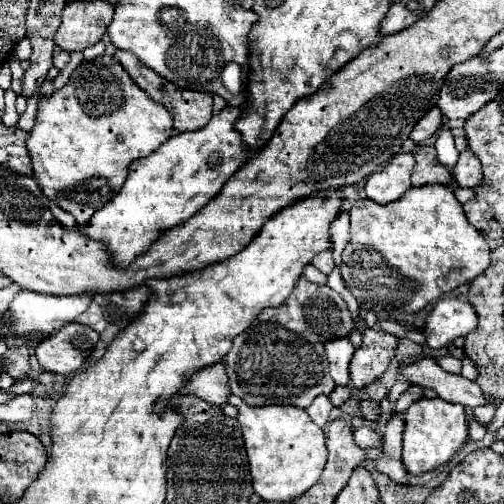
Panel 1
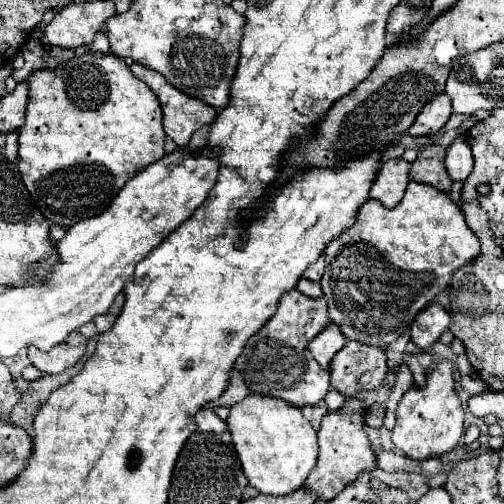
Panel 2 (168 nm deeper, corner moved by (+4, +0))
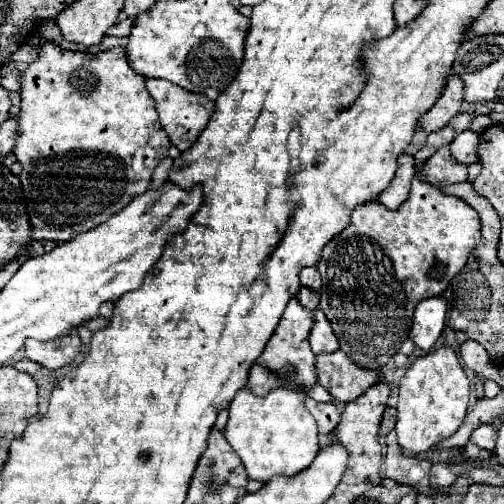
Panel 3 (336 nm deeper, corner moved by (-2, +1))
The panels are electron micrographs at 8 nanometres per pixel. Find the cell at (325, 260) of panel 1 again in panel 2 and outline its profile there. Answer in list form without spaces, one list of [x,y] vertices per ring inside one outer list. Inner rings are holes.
[[[321,256],[317,262],[313,262],[313,264],[305,270],[303,278],[313,280],[313,282],[319,282],[319,280],[321,280],[321,276],[323,276],[323,268],[325,268],[325,258]]]

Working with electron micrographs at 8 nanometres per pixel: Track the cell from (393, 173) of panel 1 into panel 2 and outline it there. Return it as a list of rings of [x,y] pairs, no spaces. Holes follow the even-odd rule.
[[[401,158],[387,160],[371,184],[369,198],[379,200],[387,208],[395,208],[401,202],[403,192],[409,184],[409,176],[407,176],[409,168],[411,168],[411,164]]]

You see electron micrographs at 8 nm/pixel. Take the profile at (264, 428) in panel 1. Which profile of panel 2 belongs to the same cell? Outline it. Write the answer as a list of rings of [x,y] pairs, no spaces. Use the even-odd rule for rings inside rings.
[[[251,394],[231,406],[227,428],[249,484],[261,494],[285,496],[299,490],[317,464],[317,432],[293,404]]]

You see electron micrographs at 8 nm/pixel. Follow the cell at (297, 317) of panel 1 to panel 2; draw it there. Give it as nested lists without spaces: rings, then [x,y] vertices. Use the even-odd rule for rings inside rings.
[[[297,288],[281,296],[277,312],[269,318],[263,328],[249,338],[241,358],[235,362],[235,370],[247,382],[251,394],[281,398],[293,406],[317,404],[325,398],[331,388],[329,372],[321,370],[317,360],[309,352],[309,342],[331,324],[325,298],[309,298]]]

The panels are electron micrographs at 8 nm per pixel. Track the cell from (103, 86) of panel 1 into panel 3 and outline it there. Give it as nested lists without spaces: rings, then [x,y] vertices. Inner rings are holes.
[[[43,41],[39,45],[39,57],[27,65],[27,69],[21,73],[19,81],[21,81],[21,111],[19,111],[19,127],[17,127],[19,137],[17,137],[17,143],[13,147],[13,153],[23,167],[19,179],[21,179],[23,195],[27,201],[27,213],[29,213],[29,221],[31,221],[31,239],[33,241],[55,241],[55,243],[69,241],[77,233],[85,233],[85,231],[105,223],[111,215],[119,213],[125,205],[129,205],[139,193],[147,191],[149,181],[151,181],[151,173],[157,167],[157,163],[163,157],[167,157],[167,149],[171,147],[171,141],[169,141],[167,133],[163,131],[163,127],[157,123],[159,119],[155,113],[155,105],[151,103],[151,95],[145,89],[143,75],[135,73],[129,67],[123,53],[109,49],[109,51],[101,51],[97,55],[91,55],[87,59],[87,53],[67,51],[67,49],[61,49],[53,41]]]

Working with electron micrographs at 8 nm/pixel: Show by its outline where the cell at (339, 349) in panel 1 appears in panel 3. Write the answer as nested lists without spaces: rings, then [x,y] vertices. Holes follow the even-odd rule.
[[[315,309],[313,311],[315,315],[315,323],[313,323],[313,329],[309,333],[309,343],[311,343],[311,349],[315,355],[319,353],[333,353],[339,349],[339,343],[337,343],[337,337],[331,329],[331,323],[327,321],[327,317],[323,315],[321,309]]]

